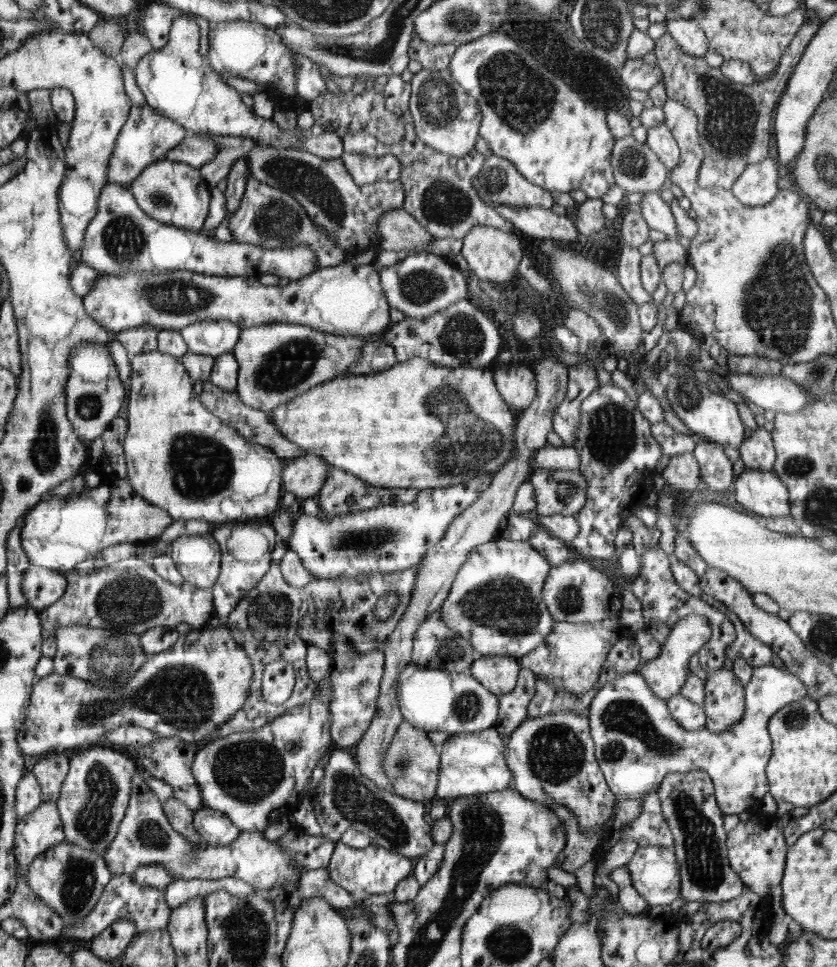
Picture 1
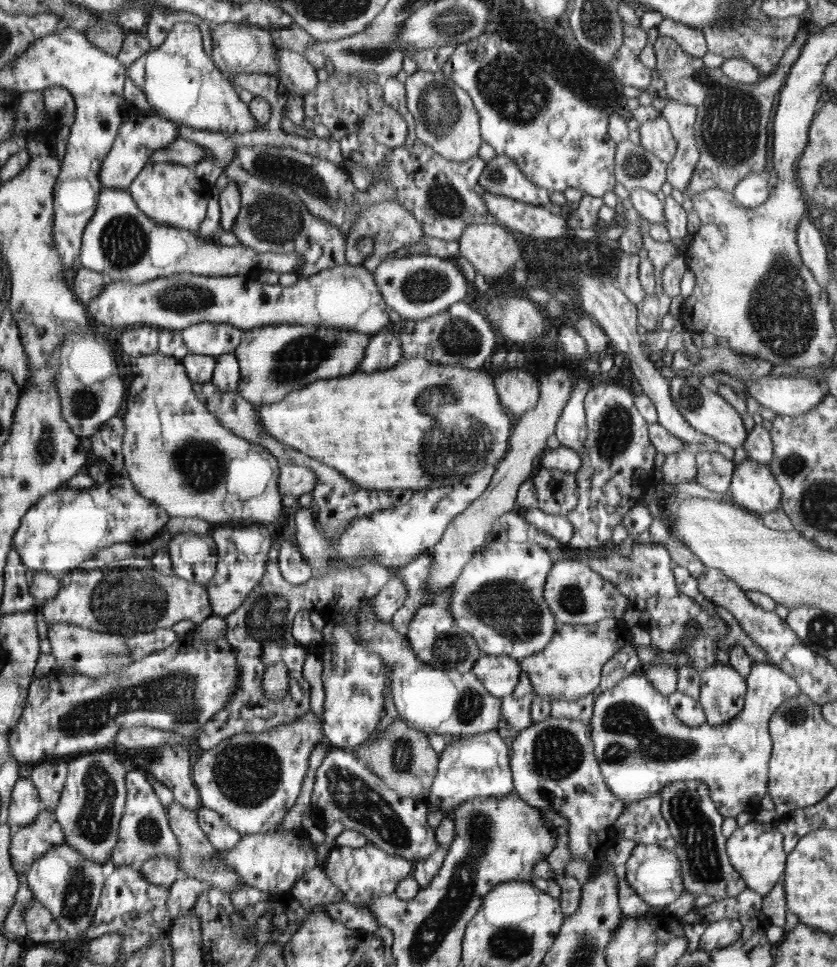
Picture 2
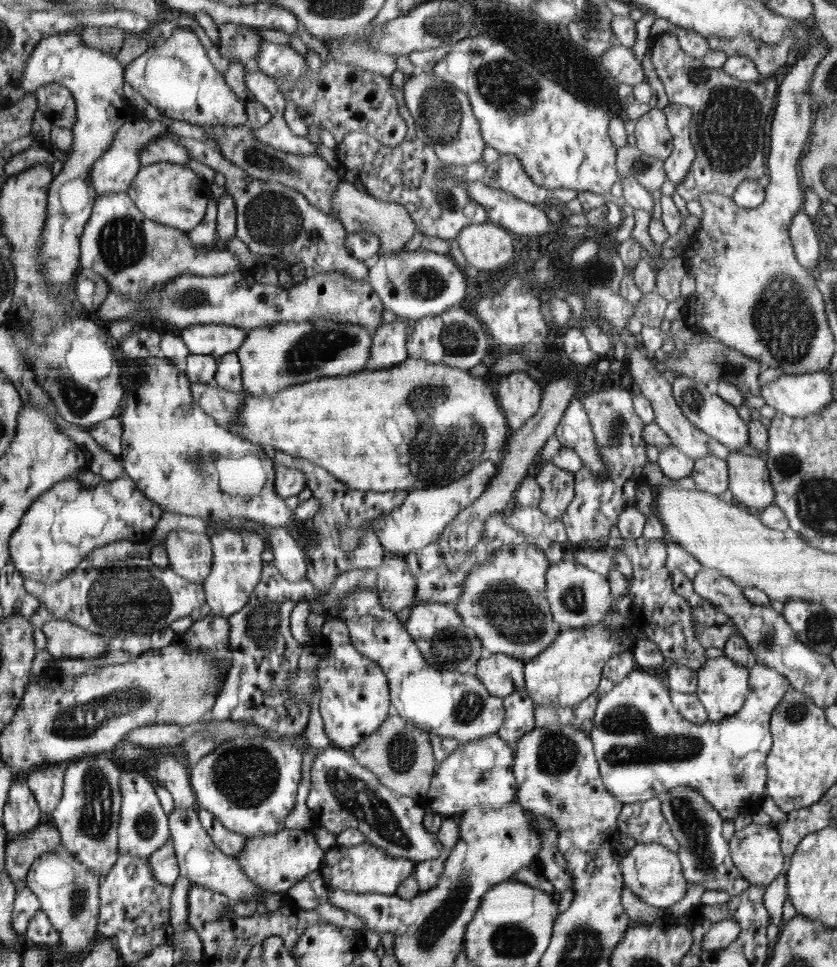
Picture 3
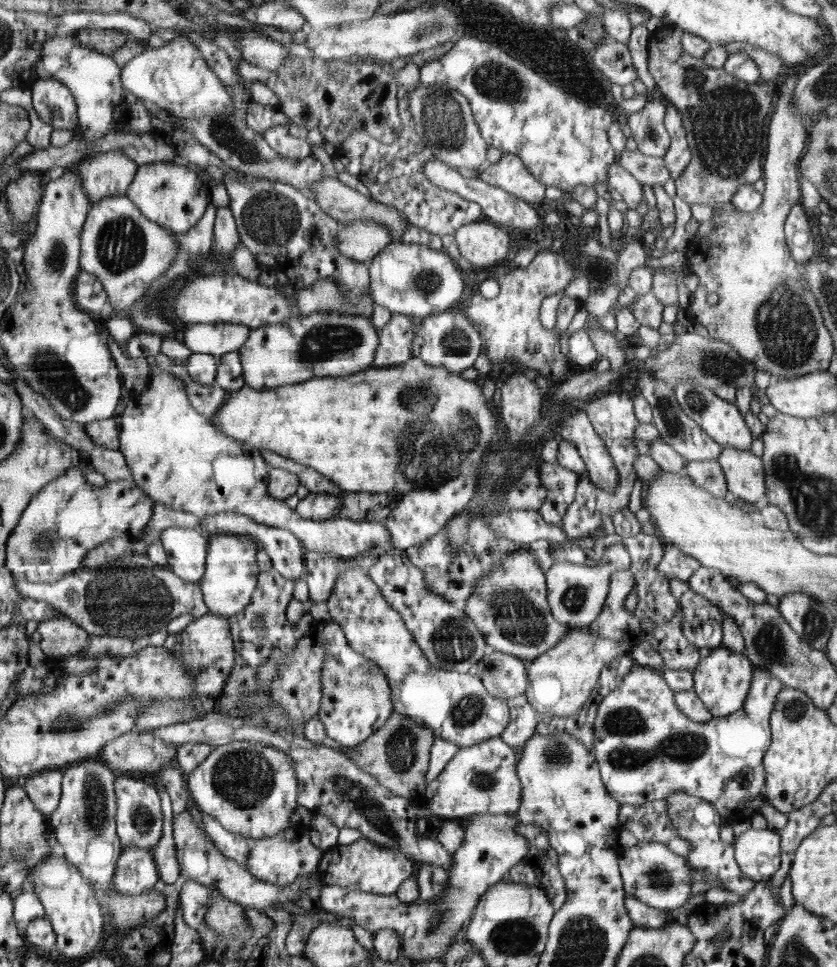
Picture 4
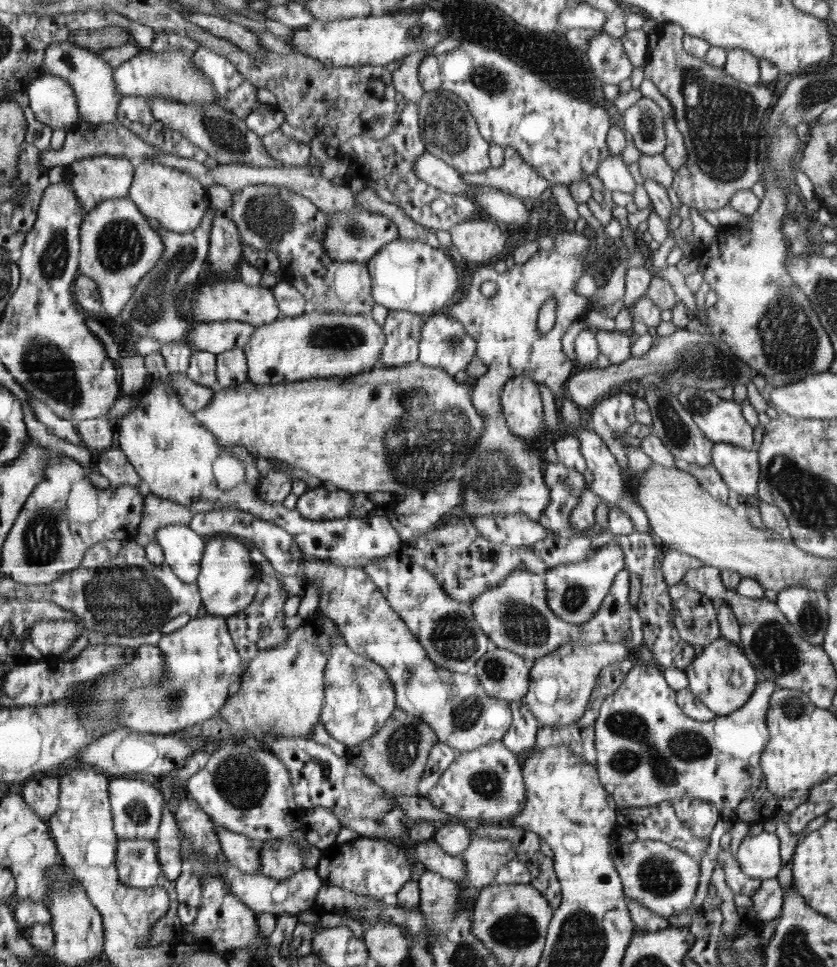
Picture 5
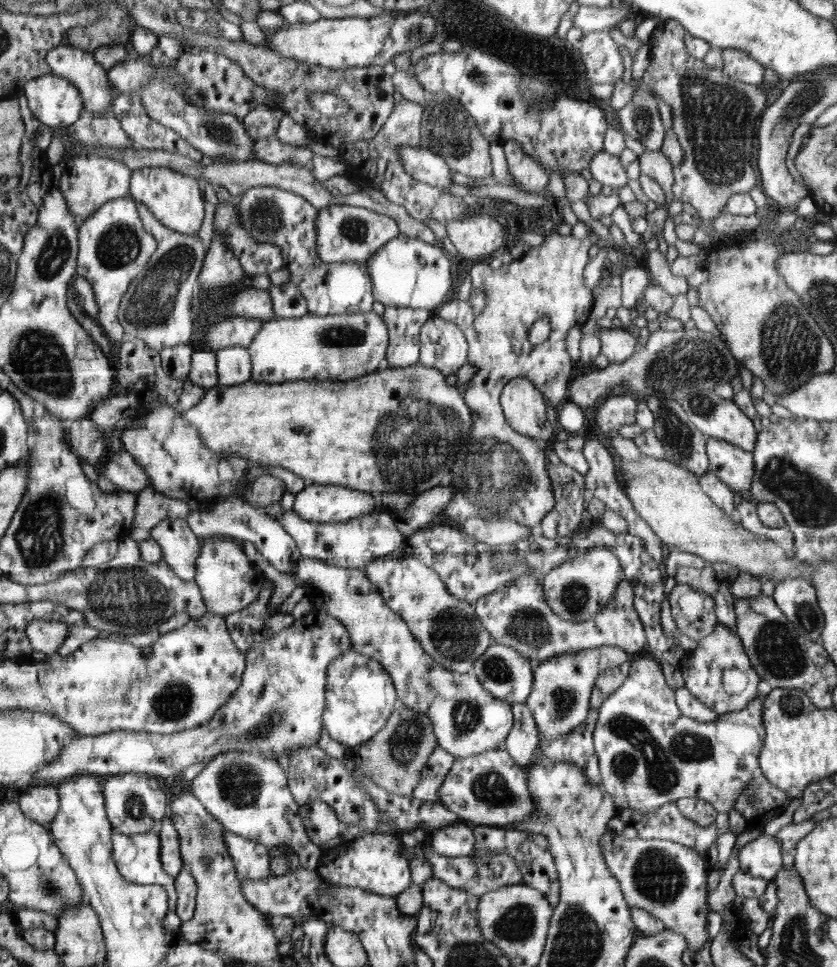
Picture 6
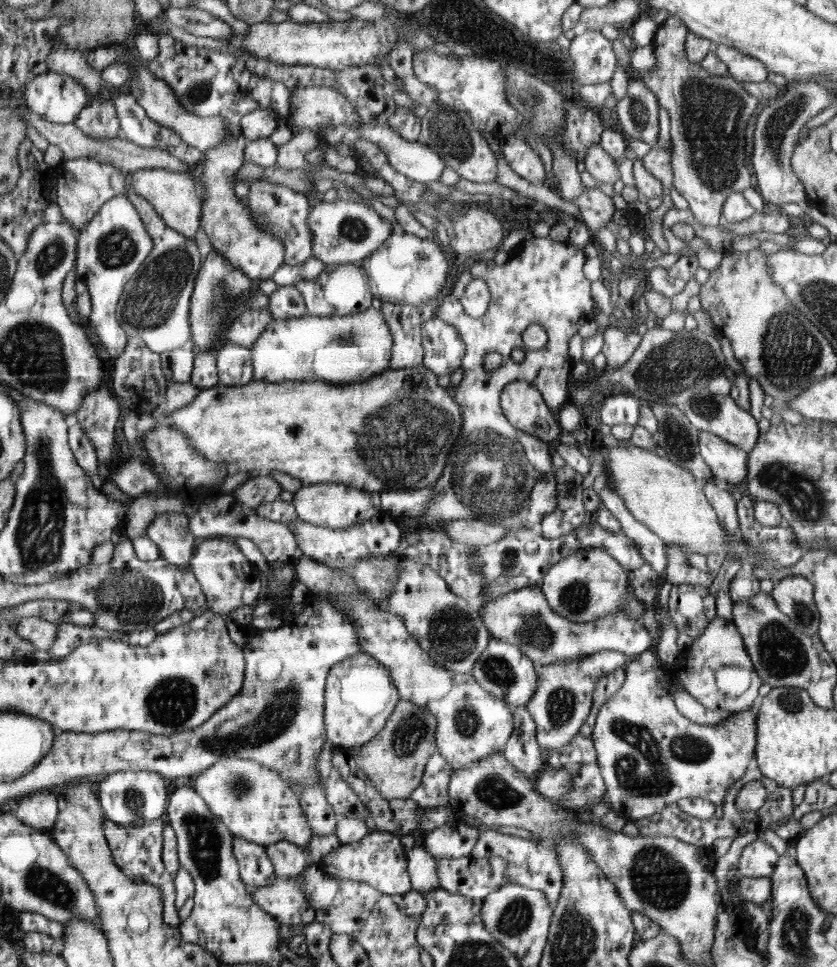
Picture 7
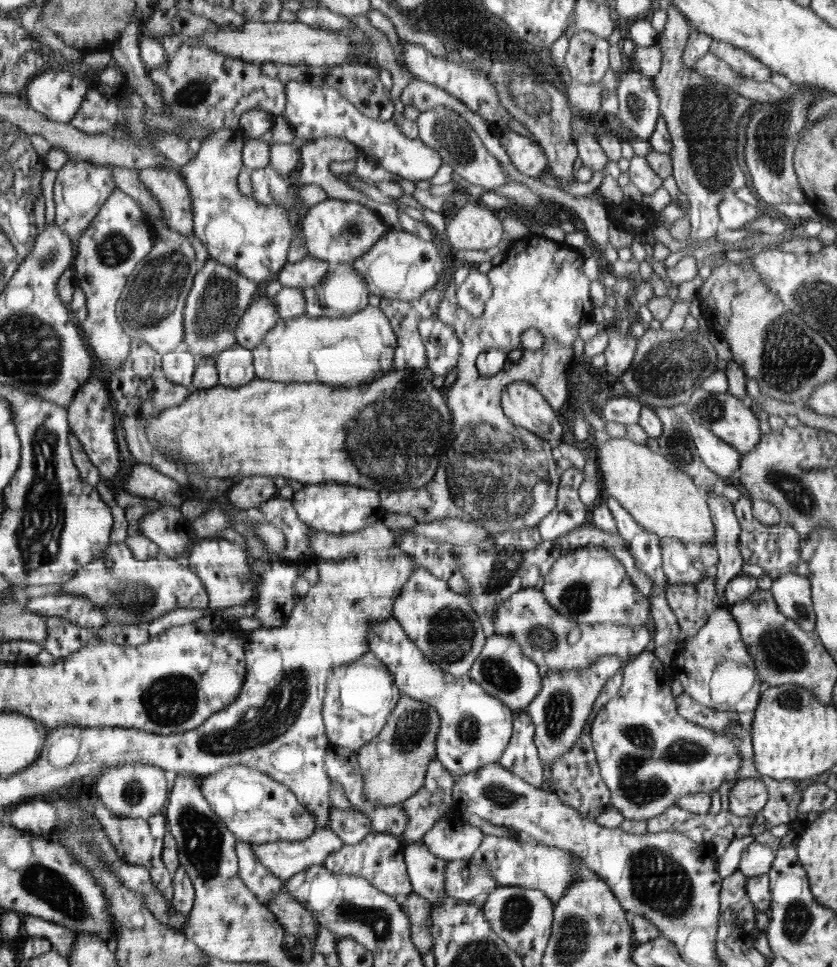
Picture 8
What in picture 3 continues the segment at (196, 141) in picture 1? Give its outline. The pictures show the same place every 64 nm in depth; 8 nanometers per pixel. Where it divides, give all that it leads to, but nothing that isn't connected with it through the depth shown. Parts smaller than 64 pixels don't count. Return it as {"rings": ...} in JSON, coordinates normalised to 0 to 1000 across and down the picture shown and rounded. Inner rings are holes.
{"rings":[[[201,143],[179,146],[176,152],[167,154],[166,164],[170,171],[180,171],[188,168],[225,170],[225,168],[229,165],[223,153],[220,153],[214,147],[209,147],[209,145],[203,145]]]}

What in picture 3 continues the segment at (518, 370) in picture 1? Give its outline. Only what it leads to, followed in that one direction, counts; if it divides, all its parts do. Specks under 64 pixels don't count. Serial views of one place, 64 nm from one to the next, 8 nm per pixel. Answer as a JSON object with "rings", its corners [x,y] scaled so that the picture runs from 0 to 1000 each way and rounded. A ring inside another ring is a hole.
{"rings":[[[626,384],[602,388],[595,396],[594,412],[607,433],[607,443],[614,447],[624,444],[646,421],[645,410],[649,410],[645,399]]]}

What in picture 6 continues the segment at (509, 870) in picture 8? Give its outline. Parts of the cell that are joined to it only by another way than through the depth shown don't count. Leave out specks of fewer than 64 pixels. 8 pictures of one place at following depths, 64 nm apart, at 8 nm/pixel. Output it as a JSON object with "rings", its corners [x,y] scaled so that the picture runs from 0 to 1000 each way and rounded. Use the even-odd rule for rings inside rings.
{"rings":[[[576,853],[565,854],[565,857],[570,870],[570,879],[584,877],[587,881],[595,881],[599,885],[609,884],[621,901],[625,913],[634,915],[636,918],[644,919],[645,922],[652,925],[652,928],[659,937],[667,936],[670,921],[668,906],[665,898],[663,897],[662,886],[656,878],[648,878],[648,876],[638,872],[638,869],[636,869],[628,860],[619,857]]]}

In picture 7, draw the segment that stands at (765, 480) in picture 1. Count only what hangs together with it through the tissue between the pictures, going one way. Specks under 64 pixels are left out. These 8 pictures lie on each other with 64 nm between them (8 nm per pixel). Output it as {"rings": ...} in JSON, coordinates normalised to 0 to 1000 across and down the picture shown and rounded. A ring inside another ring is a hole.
{"rings":[[[836,446],[834,458],[836,458],[836,471],[846,480],[854,495],[867,496],[873,505],[891,496],[894,490],[891,480],[896,469],[853,451],[851,447]]]}

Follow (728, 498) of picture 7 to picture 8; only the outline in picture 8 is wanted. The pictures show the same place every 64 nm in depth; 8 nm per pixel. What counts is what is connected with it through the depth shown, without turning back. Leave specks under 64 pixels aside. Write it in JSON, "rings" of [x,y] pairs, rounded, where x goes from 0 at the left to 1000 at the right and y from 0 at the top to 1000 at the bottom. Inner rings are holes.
{"rings":[[[845,509],[845,521],[849,525],[849,535],[854,541],[854,563],[859,570],[860,581],[855,583],[854,606],[861,620],[860,629],[875,633],[876,629],[866,623],[865,611],[872,600],[885,594],[889,585],[883,569],[885,546],[882,535],[877,532],[877,521],[864,511]]]}

